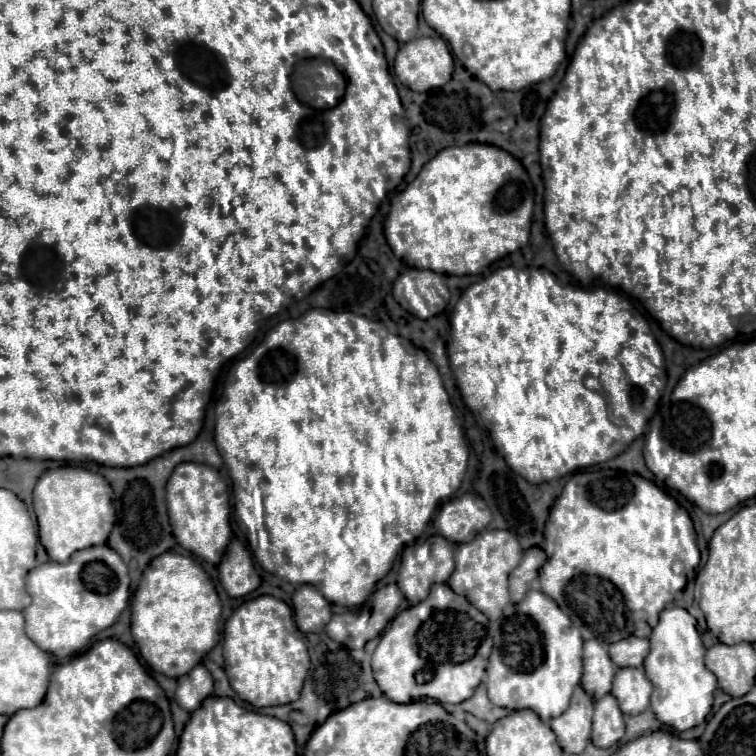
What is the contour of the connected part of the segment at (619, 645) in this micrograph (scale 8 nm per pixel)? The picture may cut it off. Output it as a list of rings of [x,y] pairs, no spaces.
[[[630,636],[626,640],[614,642],[608,648],[610,658],[614,660],[616,666],[634,666],[634,668],[642,668],[642,662],[646,658],[648,652],[648,640],[646,638],[636,638]]]

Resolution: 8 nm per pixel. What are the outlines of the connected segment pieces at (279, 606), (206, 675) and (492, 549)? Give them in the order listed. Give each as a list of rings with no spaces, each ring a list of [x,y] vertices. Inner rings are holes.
[[[274,596],[246,600],[224,624],[224,670],[232,690],[256,708],[298,700],[310,668],[310,656],[290,608]]]
[[[204,664],[194,666],[188,674],[178,678],[176,702],[180,708],[192,712],[196,710],[204,698],[212,694],[212,676]]]
[[[484,530],[474,540],[456,546],[456,552],[454,552],[456,568],[448,580],[448,586],[456,594],[466,596],[472,606],[476,606],[482,614],[488,616],[488,620],[498,620],[502,616],[502,610],[510,602],[508,576],[518,566],[522,556],[524,556],[524,550],[520,548],[512,532]]]

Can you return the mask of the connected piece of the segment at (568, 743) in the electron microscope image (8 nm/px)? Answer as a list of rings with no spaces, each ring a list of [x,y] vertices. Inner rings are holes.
[[[578,686],[570,700],[570,708],[562,716],[550,720],[550,728],[554,728],[564,754],[580,754],[586,748],[592,732],[592,710],[594,700]]]

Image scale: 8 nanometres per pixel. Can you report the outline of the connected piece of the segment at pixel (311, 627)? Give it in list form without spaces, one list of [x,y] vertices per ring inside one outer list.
[[[304,584],[294,592],[292,604],[296,624],[304,634],[322,632],[332,618],[330,602],[310,584]]]

